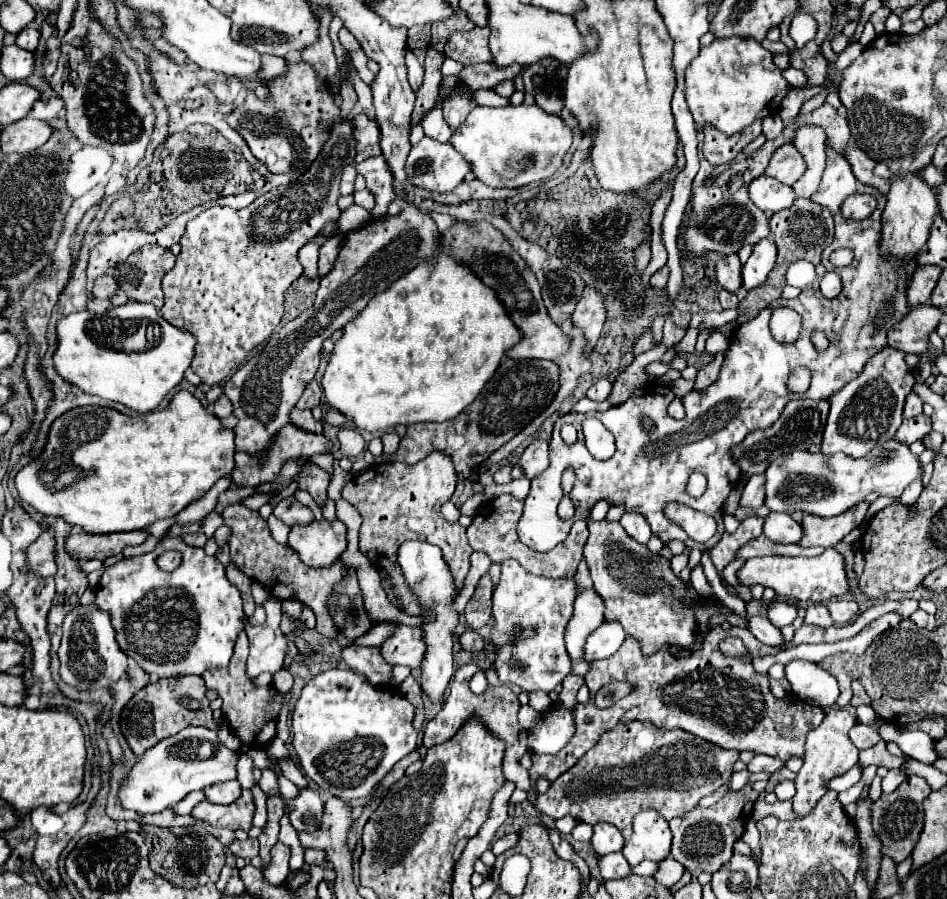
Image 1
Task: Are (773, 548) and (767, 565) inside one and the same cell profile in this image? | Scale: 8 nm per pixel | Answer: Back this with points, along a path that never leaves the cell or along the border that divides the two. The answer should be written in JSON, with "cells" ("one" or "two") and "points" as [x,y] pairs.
{"cells":"two","points":[[746,560],[758,556],[807,556],[809,558],[814,558],[816,556],[820,556],[820,554],[823,554],[824,550],[826,549]]}

